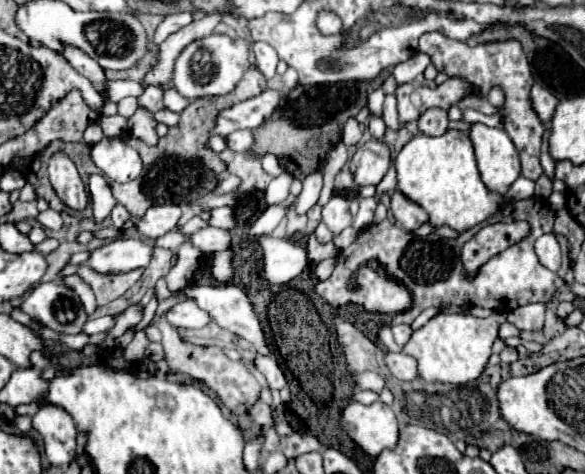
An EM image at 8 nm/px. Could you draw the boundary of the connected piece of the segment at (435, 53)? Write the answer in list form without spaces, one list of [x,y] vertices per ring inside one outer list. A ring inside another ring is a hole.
[[[425,33],[419,41],[419,51],[427,53],[433,61],[433,65],[437,67],[437,71],[447,73],[449,77],[463,77],[467,81],[471,81],[473,85],[481,87],[481,95],[485,97],[491,87],[499,85],[505,91],[505,107],[501,109],[505,115],[505,129],[507,135],[511,137],[513,145],[519,151],[521,157],[521,175],[537,181],[539,175],[543,173],[543,167],[539,163],[539,151],[541,151],[541,135],[545,131],[543,123],[539,121],[537,113],[531,107],[529,101],[529,91],[533,85],[533,75],[531,75],[531,67],[529,61],[519,45],[519,41],[515,39],[507,39],[503,43],[493,41],[493,43],[483,43],[483,45],[475,45],[469,47],[463,41],[455,41],[445,37],[443,33]]]

